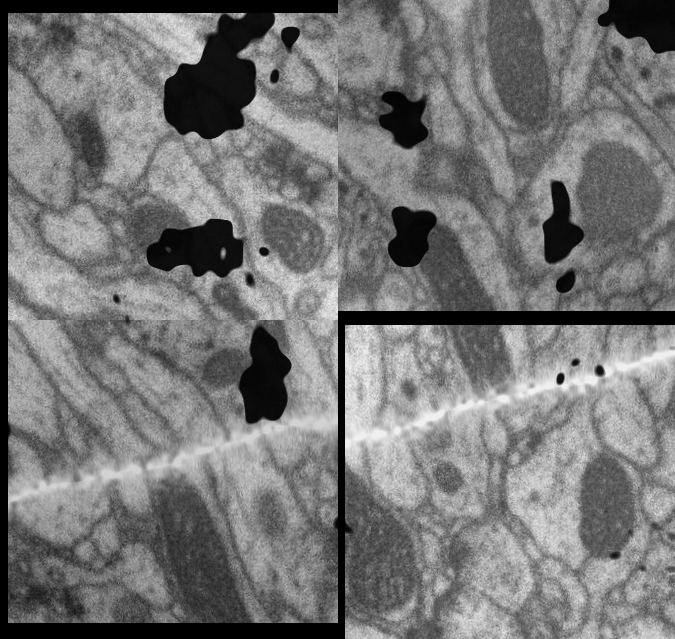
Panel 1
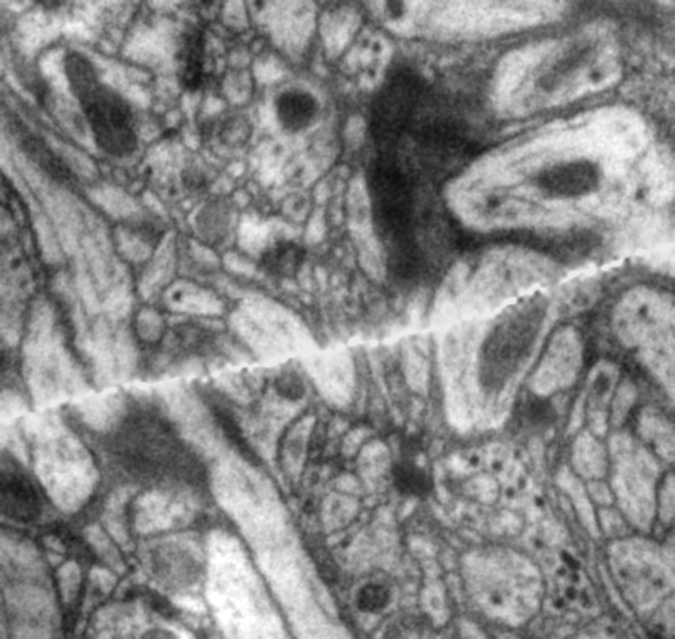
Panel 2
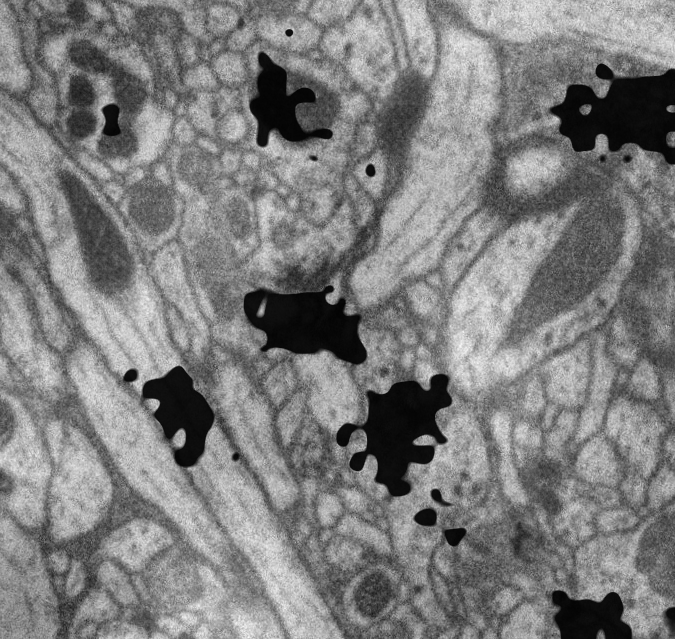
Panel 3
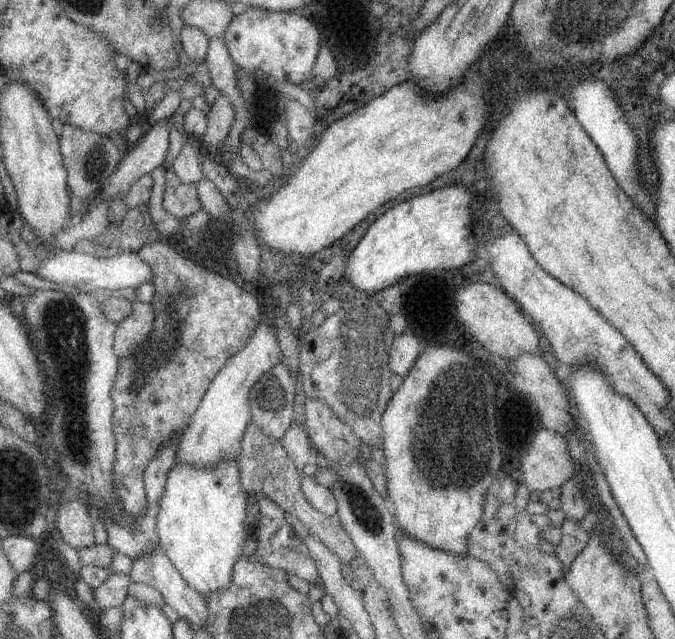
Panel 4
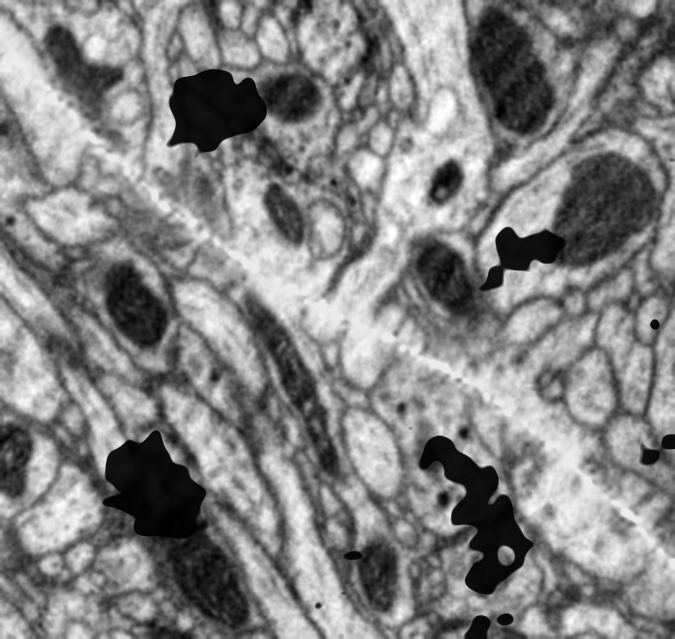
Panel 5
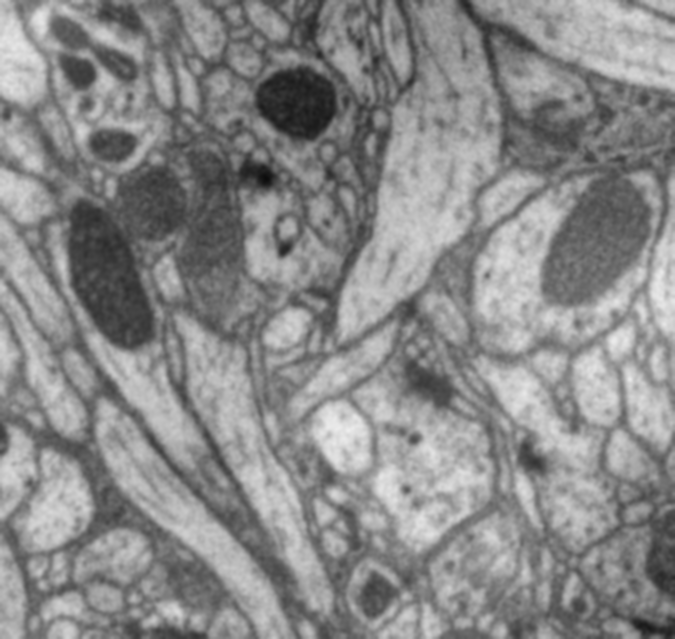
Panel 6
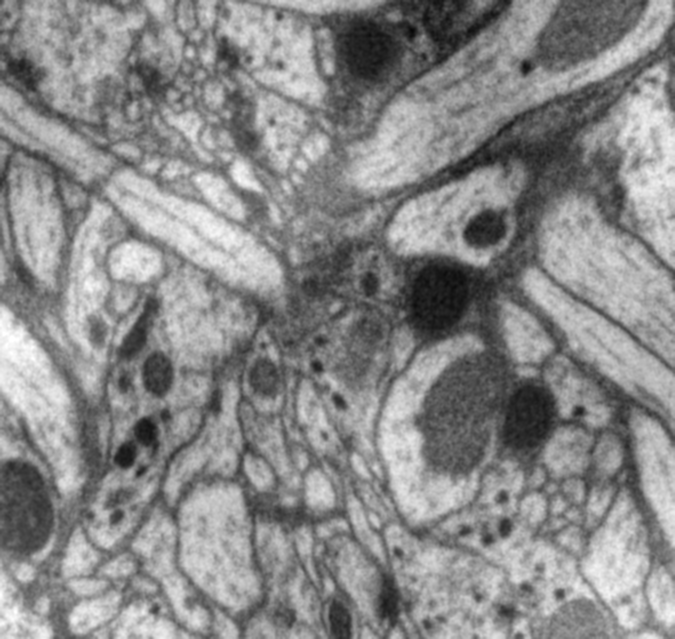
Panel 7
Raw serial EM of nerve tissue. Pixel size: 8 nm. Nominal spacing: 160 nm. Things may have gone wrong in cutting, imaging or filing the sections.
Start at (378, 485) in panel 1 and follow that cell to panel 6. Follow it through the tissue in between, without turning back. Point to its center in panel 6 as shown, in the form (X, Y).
(342, 439)

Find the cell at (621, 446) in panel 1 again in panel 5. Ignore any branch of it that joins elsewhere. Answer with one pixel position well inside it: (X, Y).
(590, 393)

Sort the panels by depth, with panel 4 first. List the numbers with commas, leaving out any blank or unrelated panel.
4, 7, 2, 3, 6, 5, 1

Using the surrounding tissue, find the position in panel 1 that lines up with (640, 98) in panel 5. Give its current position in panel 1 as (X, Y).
(623, 75)

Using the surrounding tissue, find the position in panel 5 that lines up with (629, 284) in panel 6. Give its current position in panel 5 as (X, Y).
(619, 259)

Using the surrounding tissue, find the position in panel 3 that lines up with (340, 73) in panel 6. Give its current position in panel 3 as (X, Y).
(347, 79)

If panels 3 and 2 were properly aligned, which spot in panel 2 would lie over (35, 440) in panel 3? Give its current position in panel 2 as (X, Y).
(15, 435)

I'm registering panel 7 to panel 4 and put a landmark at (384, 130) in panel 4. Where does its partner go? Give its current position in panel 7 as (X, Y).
(383, 129)

